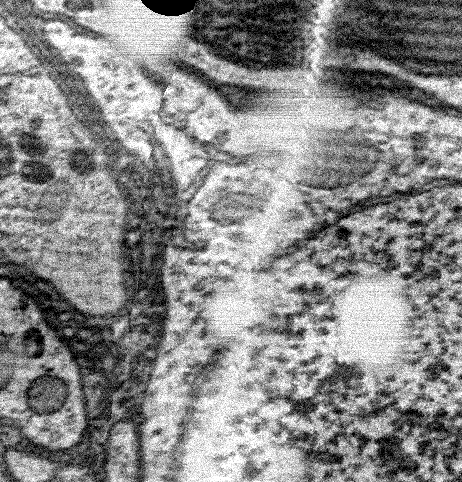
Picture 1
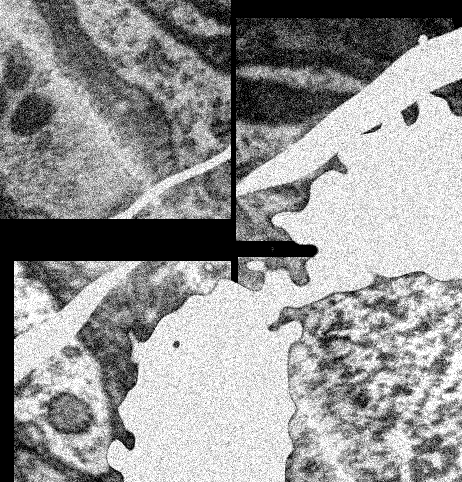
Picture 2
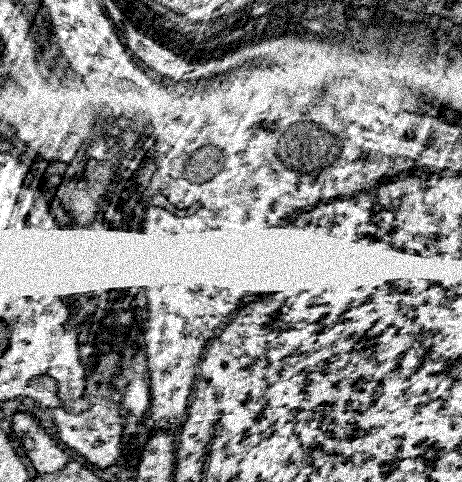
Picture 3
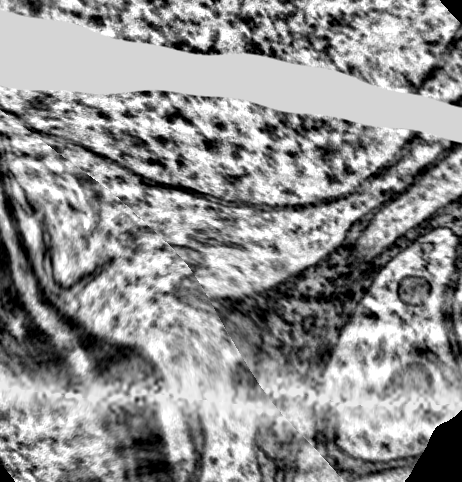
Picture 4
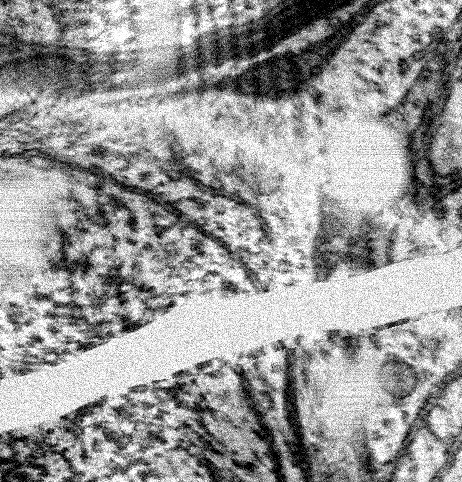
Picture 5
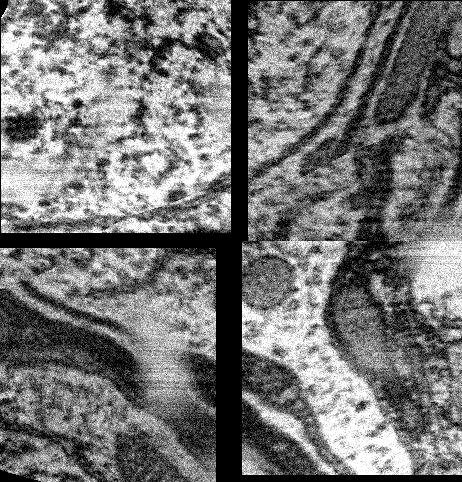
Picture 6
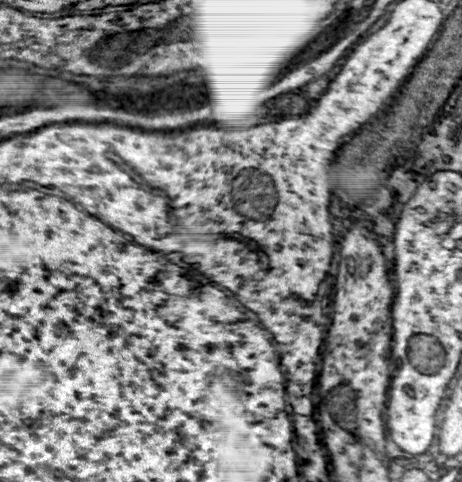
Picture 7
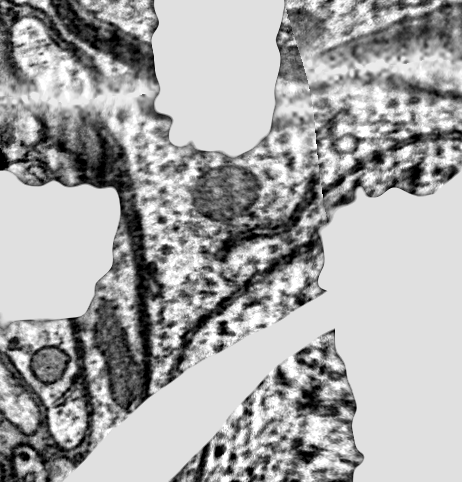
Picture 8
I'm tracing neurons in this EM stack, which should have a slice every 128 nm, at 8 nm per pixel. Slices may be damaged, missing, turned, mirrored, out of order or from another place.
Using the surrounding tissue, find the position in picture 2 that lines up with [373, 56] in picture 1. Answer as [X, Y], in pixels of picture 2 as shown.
[338, 69]

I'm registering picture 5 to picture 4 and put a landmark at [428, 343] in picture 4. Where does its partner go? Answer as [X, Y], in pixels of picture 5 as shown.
[441, 356]

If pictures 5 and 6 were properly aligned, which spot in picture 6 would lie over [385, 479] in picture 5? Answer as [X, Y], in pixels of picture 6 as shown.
[449, 77]

